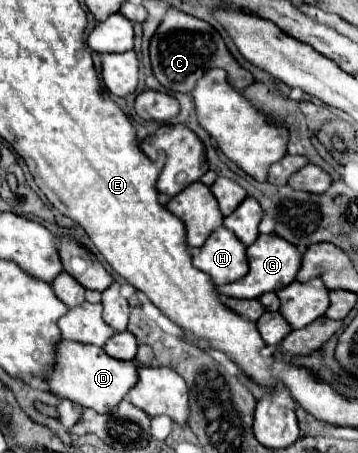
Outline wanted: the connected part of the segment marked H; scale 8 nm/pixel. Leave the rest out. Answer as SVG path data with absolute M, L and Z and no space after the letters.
M224 226L216 228L204 246L194 254L192 264L206 272L216 286L230 284L248 274L246 248L232 238L232 232Z

